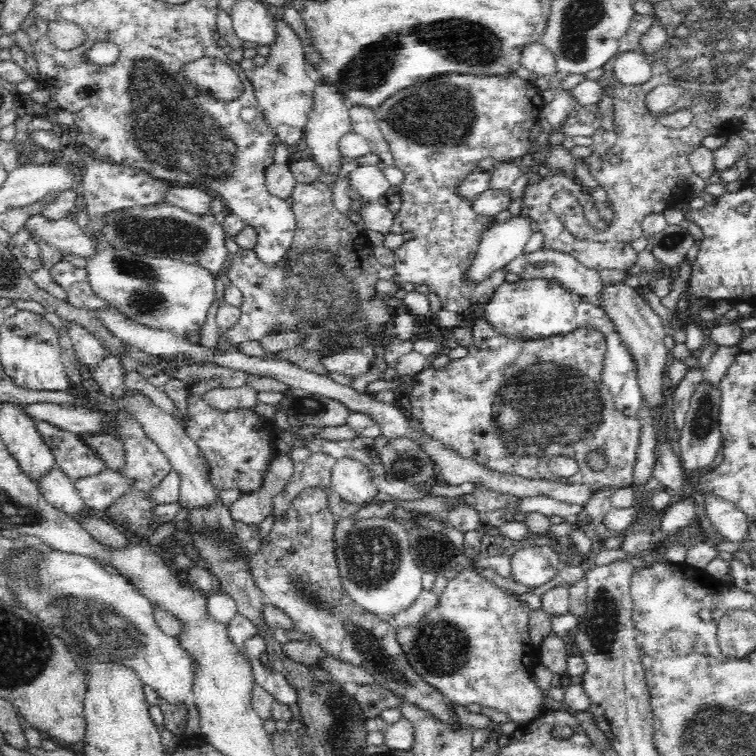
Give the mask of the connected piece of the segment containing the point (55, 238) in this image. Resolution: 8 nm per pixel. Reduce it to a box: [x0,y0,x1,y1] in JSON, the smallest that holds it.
[24,214,99,258]

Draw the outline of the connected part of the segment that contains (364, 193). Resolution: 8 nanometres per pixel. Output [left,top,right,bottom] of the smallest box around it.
[348,165,393,202]

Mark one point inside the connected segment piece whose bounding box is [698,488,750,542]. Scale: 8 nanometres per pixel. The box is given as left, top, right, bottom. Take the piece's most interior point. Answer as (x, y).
(730, 523)

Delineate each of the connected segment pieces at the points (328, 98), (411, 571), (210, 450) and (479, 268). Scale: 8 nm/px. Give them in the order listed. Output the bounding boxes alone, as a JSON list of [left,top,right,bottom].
[[223,82,399,362],[333,513,422,619],[185,392,274,493],[464,213,532,281]]

